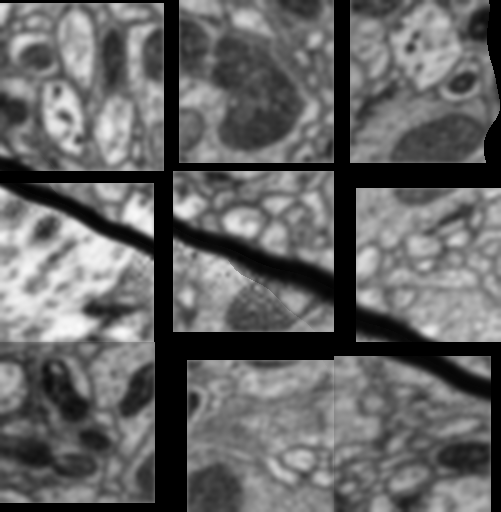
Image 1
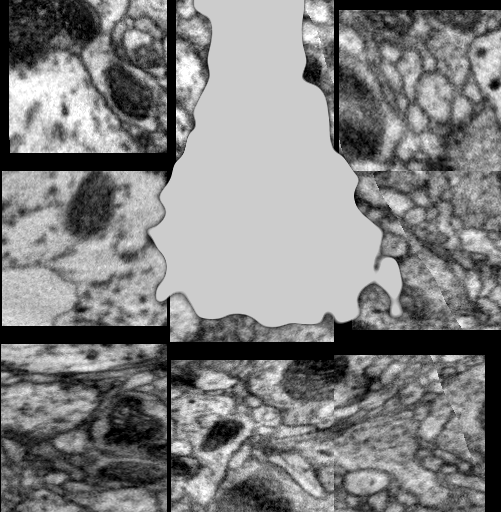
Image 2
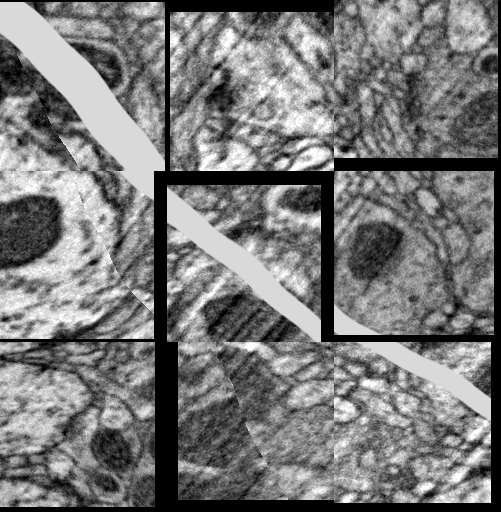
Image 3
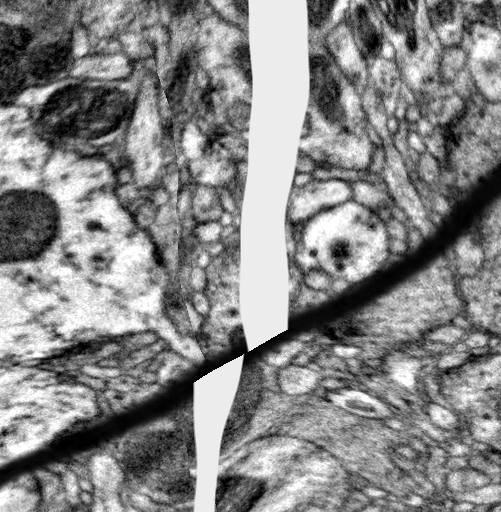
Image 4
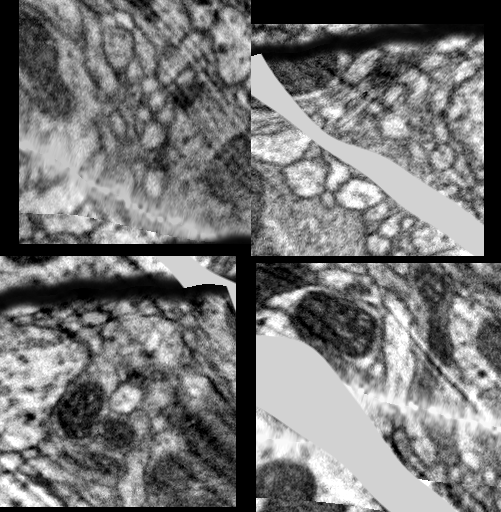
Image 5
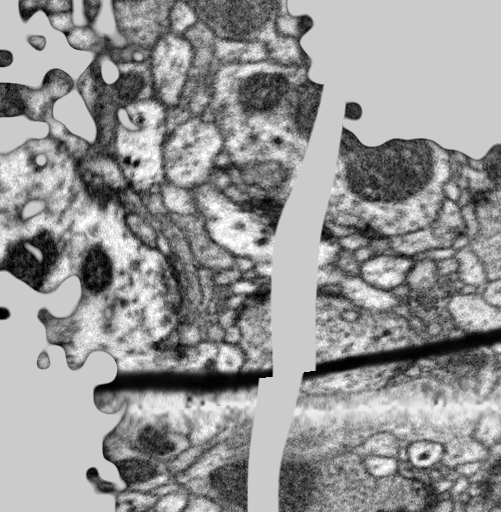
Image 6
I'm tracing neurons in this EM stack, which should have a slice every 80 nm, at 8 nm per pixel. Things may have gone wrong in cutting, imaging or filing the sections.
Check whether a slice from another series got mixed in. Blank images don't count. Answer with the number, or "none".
none

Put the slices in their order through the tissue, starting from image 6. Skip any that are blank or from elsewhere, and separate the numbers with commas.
6, 1, 2, 5, 4, 3

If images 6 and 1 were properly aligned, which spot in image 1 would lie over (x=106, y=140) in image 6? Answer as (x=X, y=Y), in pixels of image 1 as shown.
(x=22, y=111)

